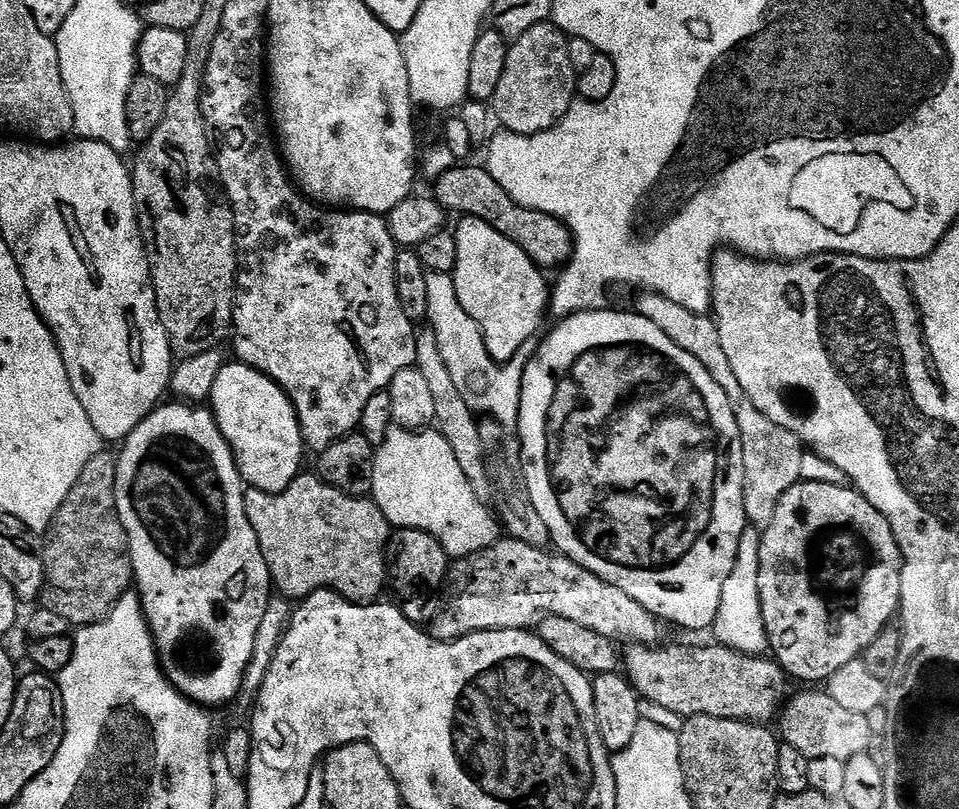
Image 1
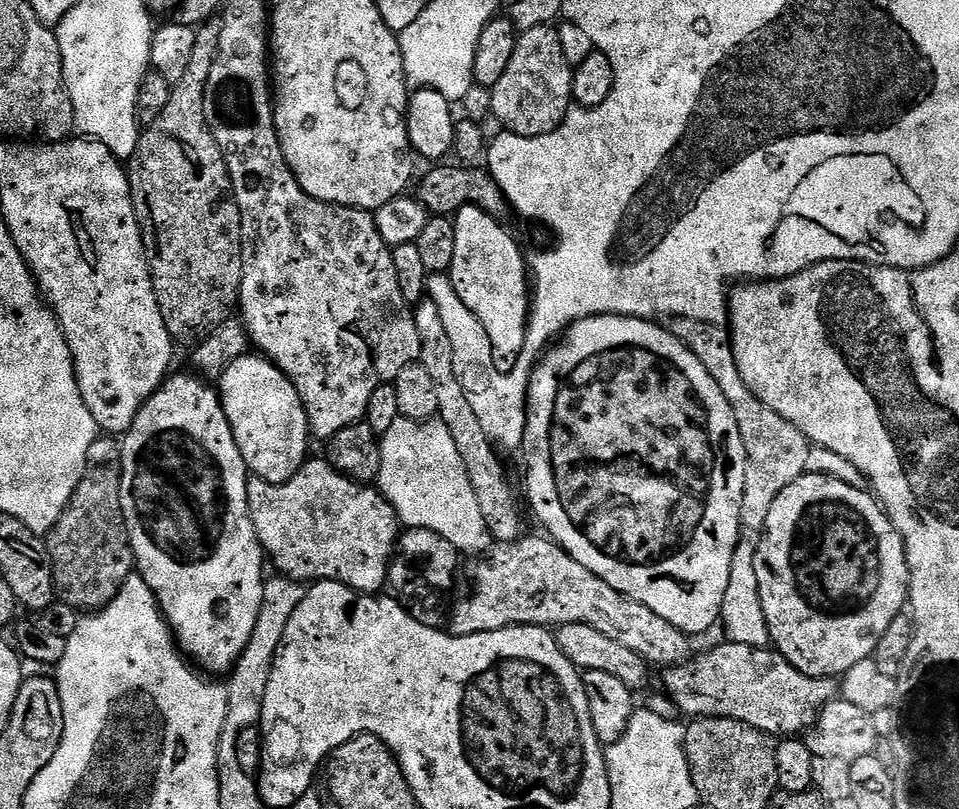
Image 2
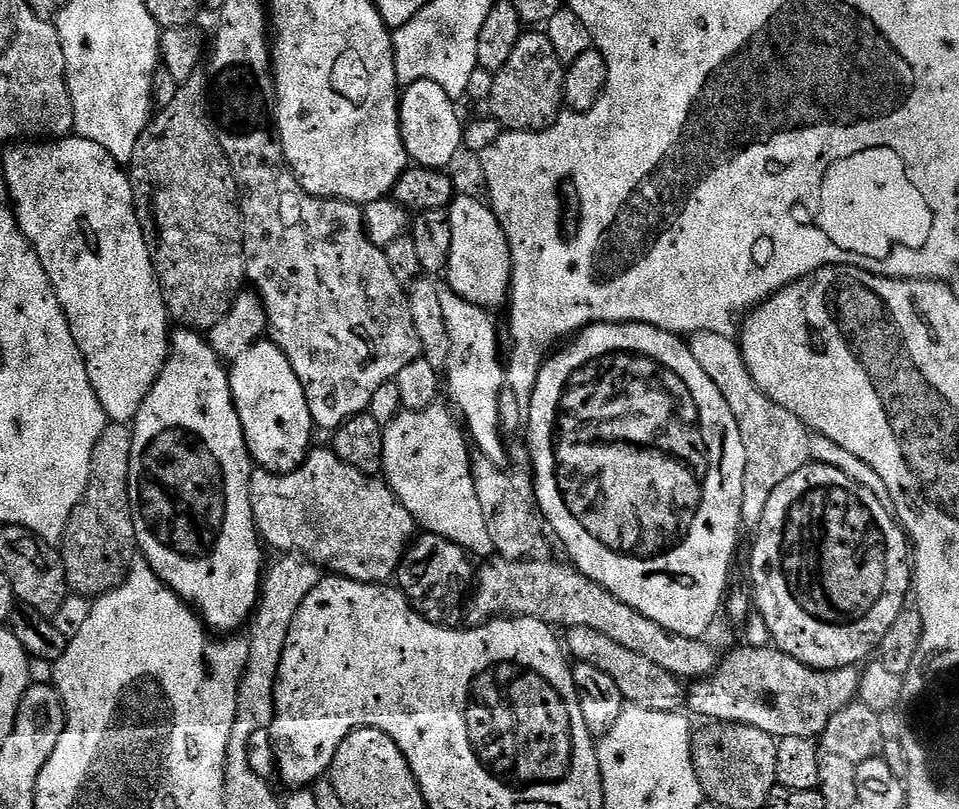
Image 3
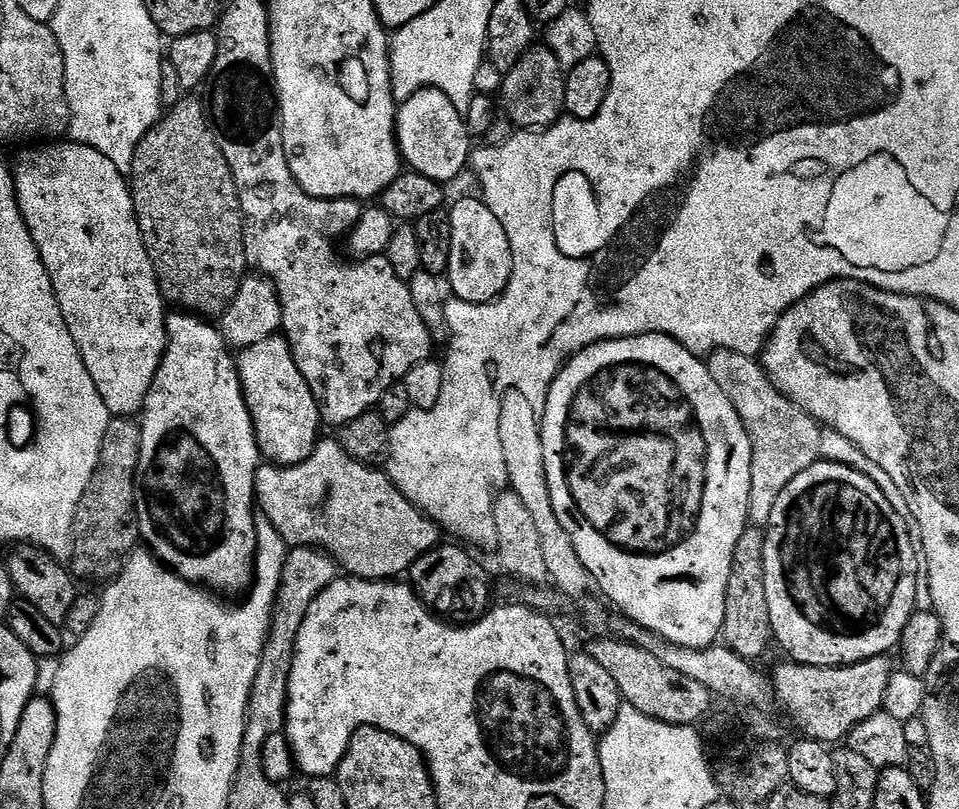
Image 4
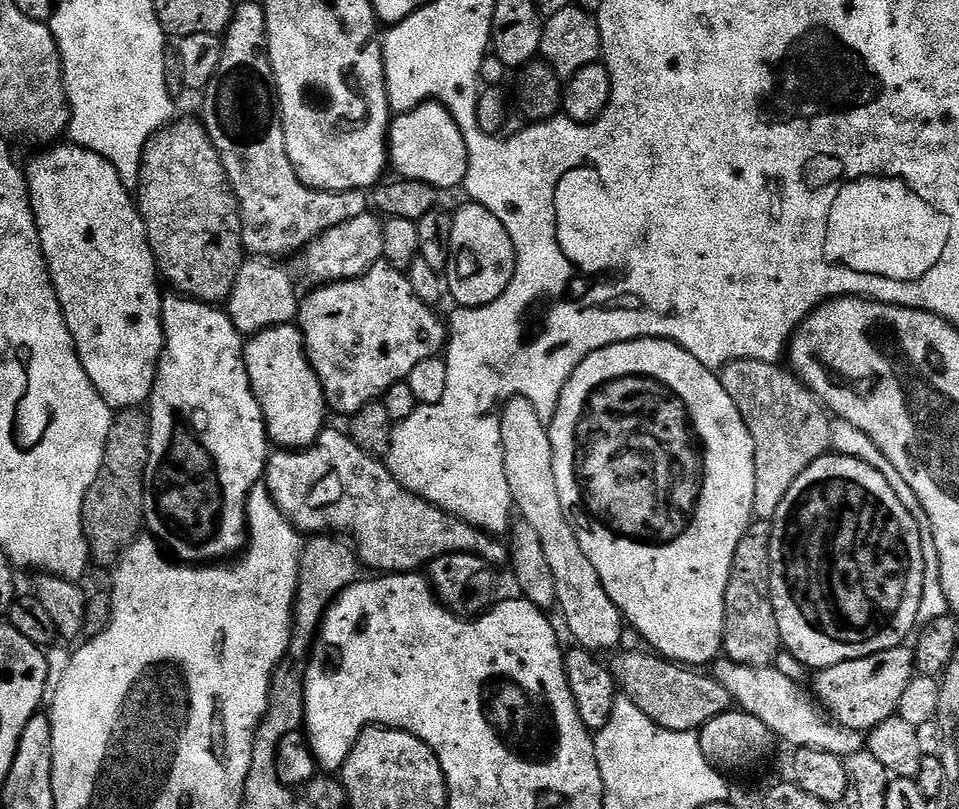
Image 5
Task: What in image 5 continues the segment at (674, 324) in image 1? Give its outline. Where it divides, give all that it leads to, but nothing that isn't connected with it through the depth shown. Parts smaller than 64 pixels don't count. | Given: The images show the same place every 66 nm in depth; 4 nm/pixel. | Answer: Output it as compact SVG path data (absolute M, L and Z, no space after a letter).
M735 360L719 369L718 375L726 394L734 398L734 406L738 406L738 414L746 422L746 430L750 430L750 438L754 438L754 510L757 520L771 521L776 516L778 506L782 506L782 498L786 498L786 490L794 486L798 474L806 470L812 463L829 451L830 416L818 397L804 387L791 371L780 369L779 363L767 364L757 360Z

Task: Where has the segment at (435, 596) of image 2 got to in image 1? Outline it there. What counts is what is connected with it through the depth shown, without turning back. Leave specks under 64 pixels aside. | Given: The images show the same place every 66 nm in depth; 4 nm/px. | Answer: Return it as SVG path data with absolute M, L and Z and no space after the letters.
M402 528L393 531L388 541L388 552L390 553L390 592L392 588L393 594L397 596L395 599L402 605L404 617L410 623L427 625L436 619L442 608L441 596L446 588L450 567L447 550L434 537L422 530Z

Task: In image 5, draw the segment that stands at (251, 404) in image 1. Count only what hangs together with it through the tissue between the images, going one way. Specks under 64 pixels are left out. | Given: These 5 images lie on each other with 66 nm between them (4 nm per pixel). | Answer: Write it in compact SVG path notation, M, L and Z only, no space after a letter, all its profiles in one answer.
M290 323L262 330L245 343L244 361L252 393L254 398L258 398L258 406L264 415L264 425L268 431L269 441L280 450L299 450L312 445L326 427L326 421L324 421L326 405L322 386L310 366L308 357L304 355L304 336L299 327L295 323Z

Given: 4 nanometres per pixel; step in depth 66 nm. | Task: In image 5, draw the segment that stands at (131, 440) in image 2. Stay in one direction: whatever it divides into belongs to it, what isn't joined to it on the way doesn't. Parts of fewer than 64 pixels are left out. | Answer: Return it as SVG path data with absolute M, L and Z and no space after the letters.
M168 295L163 297L164 305L162 306L164 349L160 355L160 361L156 363L156 381L152 387L152 395L149 396L146 405L148 414L148 461L144 471L143 527L177 561L193 566L203 566L209 562L227 561L229 558L235 557L245 547L248 530L248 494L254 486L261 483L264 467L268 465L270 441L264 425L264 415L258 406L258 398L254 398L250 386L250 378L244 361L245 341L242 339L240 331L234 326L232 319L229 318L227 311L221 310L214 304L203 304L200 300L192 300L189 296Z

